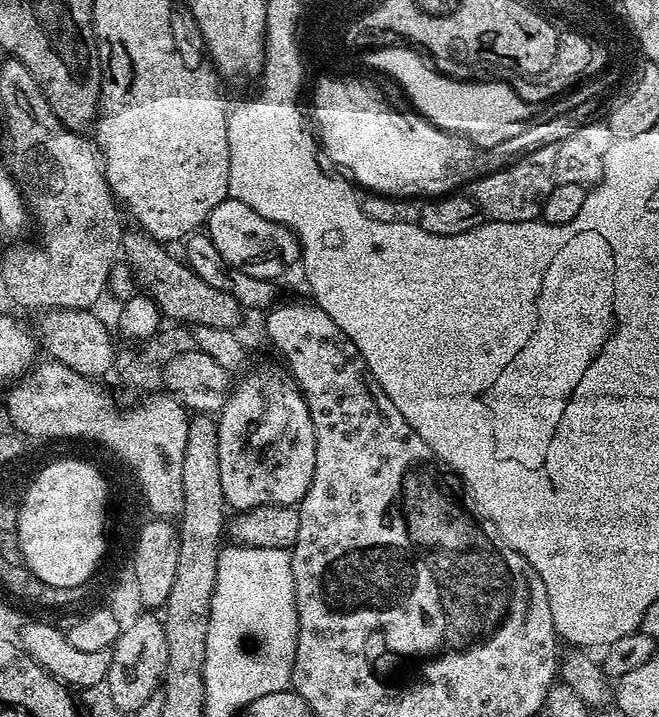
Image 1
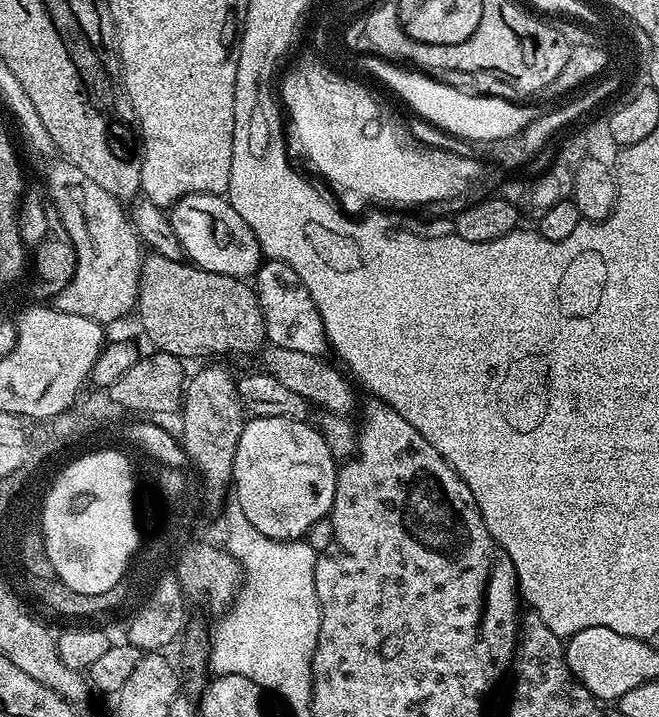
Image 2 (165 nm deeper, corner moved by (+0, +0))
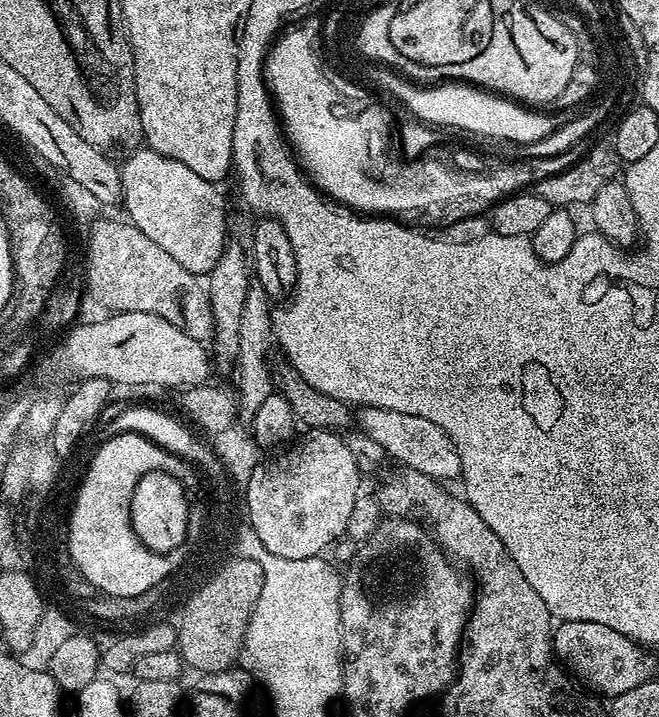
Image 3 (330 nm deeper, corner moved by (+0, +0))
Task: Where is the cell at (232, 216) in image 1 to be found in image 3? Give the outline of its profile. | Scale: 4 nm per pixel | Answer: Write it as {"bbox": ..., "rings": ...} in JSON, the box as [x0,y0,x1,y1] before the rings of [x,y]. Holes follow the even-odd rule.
{"bbox":[119,146,228,276],"rings":[[[144,146],[129,153],[119,165],[121,186],[123,188],[123,207],[129,214],[129,221],[142,230],[146,237],[161,246],[170,258],[181,263],[199,276],[207,275],[217,264],[224,245],[228,242],[228,210],[224,208],[224,200],[213,181],[198,176],[182,162],[166,159],[151,148]]]}

